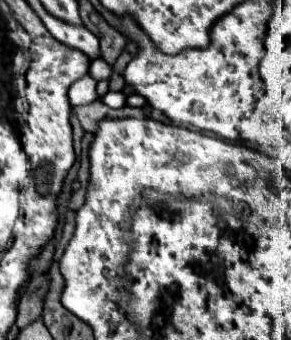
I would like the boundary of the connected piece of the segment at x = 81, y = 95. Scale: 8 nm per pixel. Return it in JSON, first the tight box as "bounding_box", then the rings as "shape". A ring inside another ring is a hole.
{"bounding_box":[69,76,97,106],"shape":[[[83,76],[81,80],[77,80],[71,88],[69,88],[69,100],[73,106],[83,106],[83,104],[91,104],[93,100],[97,100],[97,92],[95,92],[97,82],[91,76]]]}

